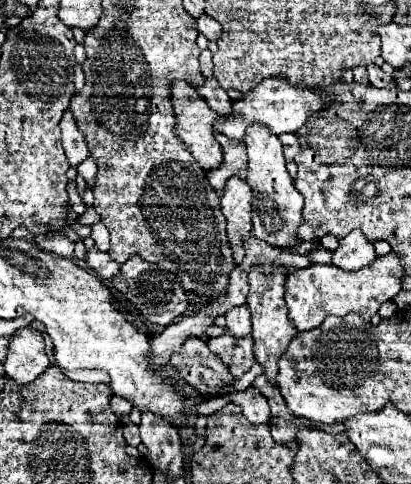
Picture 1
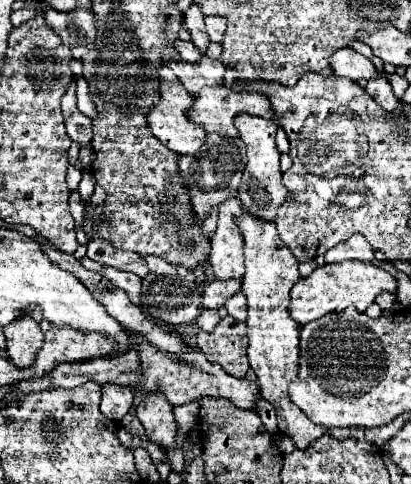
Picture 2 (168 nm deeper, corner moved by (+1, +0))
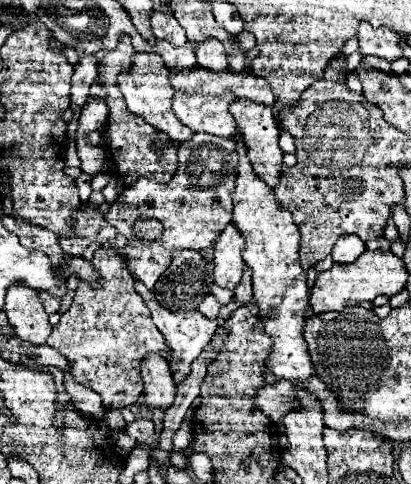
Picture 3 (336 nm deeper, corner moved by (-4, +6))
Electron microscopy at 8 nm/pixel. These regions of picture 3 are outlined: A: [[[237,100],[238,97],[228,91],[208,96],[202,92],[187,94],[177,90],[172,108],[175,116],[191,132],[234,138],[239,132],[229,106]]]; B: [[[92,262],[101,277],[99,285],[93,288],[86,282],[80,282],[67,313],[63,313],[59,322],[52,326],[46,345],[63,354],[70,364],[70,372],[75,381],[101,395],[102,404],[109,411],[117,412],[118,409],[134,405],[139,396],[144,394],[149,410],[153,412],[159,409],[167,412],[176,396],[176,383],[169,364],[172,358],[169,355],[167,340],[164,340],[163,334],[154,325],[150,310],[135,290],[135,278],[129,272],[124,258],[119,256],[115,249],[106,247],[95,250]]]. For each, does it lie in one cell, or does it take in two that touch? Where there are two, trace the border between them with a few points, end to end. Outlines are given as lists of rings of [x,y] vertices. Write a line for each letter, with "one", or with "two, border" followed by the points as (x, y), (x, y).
A: one
B: two, border (169, 362), (157, 352), (147, 354), (142, 359), (140, 378), (144, 393)

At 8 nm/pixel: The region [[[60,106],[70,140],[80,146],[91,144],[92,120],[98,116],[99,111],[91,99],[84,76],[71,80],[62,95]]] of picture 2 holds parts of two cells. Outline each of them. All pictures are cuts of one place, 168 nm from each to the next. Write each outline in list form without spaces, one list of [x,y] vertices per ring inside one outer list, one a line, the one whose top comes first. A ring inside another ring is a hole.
[[[80,76],[79,78],[75,78],[77,83],[77,106],[80,113],[86,115],[90,120],[95,119],[98,116],[98,108],[96,108],[96,104],[91,99],[91,95],[89,93],[89,86],[84,79],[84,76]]]
[[[72,79],[70,86],[62,95],[61,111],[65,122],[66,132],[74,143],[80,146],[91,144],[93,136],[92,120],[80,113],[77,106],[77,83]]]

